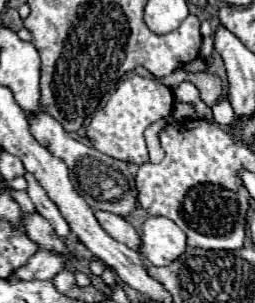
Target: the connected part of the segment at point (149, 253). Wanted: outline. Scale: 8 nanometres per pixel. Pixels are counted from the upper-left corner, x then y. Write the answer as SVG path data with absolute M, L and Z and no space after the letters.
M149 217L143 223L139 253L149 265L167 265L187 249L187 237L179 225L167 217Z

